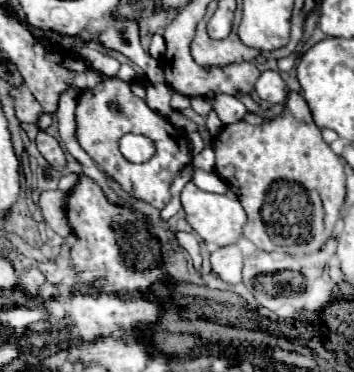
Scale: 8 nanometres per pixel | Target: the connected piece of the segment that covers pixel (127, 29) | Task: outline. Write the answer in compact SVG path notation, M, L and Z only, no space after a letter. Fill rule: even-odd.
M109 18L109 24L99 34L99 40L101 40L101 44L125 54L133 64L137 64L143 72L147 72L147 78L153 84L163 82L163 70L161 70L159 62L153 60L149 54L145 54L141 42L139 42L139 32L137 32L135 20Z

